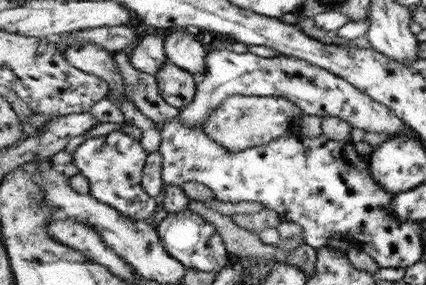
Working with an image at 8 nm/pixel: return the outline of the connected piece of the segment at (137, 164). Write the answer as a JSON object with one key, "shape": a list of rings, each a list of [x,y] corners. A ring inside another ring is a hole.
{"shape":[[[118,130],[101,137],[86,139],[74,153],[73,164],[91,180],[91,195],[97,198],[97,201],[110,204],[133,219],[146,221],[159,210],[157,200],[149,196],[149,192],[145,192],[143,188],[143,174],[150,152],[143,145],[142,139],[137,140],[131,134]]]}

